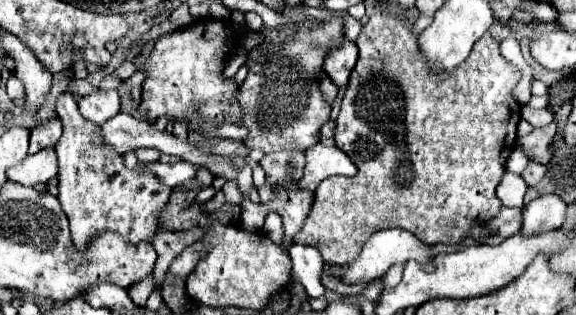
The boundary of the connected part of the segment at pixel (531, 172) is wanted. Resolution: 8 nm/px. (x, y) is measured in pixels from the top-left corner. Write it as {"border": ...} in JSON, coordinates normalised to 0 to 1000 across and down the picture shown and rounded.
{"border":[[[917,514],[913,540],[906,546],[906,565],[917,590],[931,590],[944,565],[944,552],[948,552],[948,527],[931,521],[931,514]]]}

